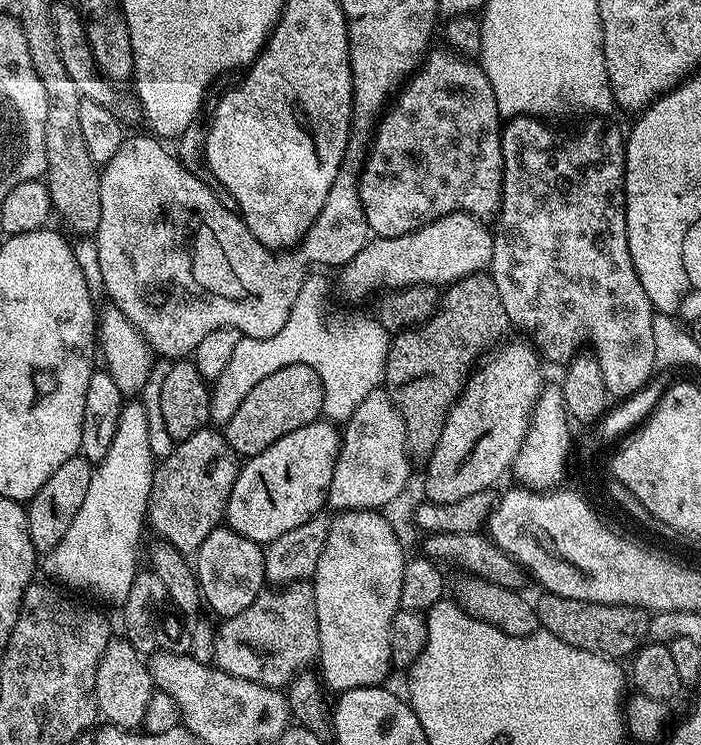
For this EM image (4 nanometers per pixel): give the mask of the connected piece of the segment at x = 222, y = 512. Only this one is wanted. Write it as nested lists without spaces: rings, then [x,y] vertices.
[[[211,427],[199,428],[190,438],[179,441],[176,449],[155,465],[148,499],[148,515],[146,524],[160,535],[159,539],[172,548],[185,554],[194,554],[206,542],[206,534],[221,527],[228,510],[230,490],[234,490],[234,482],[238,471],[238,457],[232,447],[224,440],[219,431],[211,432]]]

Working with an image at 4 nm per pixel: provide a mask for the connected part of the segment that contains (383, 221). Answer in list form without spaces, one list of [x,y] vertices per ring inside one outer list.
[[[447,46],[439,47],[433,47],[425,55],[420,67],[408,76],[406,83],[395,93],[394,99],[387,105],[383,115],[379,117],[378,123],[375,125],[375,128],[377,127],[376,137],[373,138],[372,149],[368,152],[368,161],[365,164],[363,161],[362,167],[359,169],[358,194],[362,202],[362,210],[366,214],[369,233],[373,237],[410,234],[446,214],[454,214],[455,212],[469,212],[471,216],[492,218],[500,210],[502,178],[504,177],[502,142],[500,141],[502,117],[498,110],[498,102],[494,102],[494,90],[490,90],[490,78],[486,78],[486,74],[481,70],[475,59],[461,56],[460,53],[453,52]]]

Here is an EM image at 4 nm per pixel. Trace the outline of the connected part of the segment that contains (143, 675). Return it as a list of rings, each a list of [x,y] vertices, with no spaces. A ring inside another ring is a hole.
[[[127,638],[112,639],[98,662],[96,707],[99,715],[103,719],[105,716],[108,719],[105,721],[117,728],[139,729],[145,723],[153,691],[152,675],[148,673],[145,657],[134,650],[134,646]]]

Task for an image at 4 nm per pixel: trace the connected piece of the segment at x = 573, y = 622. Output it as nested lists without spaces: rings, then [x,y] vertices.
[[[553,592],[540,594],[540,597],[534,600],[534,607],[543,631],[554,634],[554,638],[562,638],[562,642],[570,646],[578,646],[578,650],[590,650],[617,662],[623,661],[623,656],[631,657],[649,639],[650,616],[643,608],[562,598]]]

